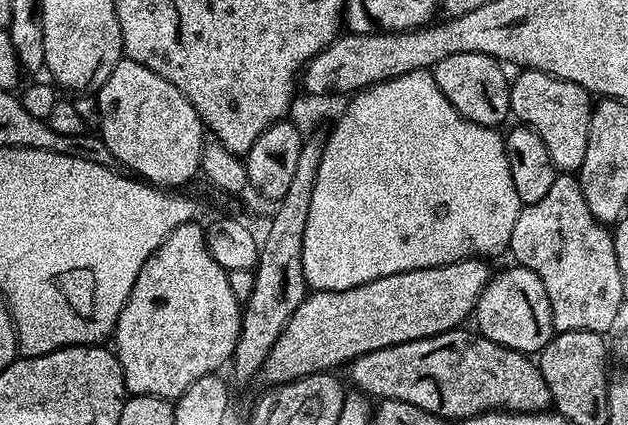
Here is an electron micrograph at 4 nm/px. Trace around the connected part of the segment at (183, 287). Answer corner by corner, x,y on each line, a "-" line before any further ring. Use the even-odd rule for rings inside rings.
194,222
176,228
161,243
159,250
155,250
155,254
151,254
151,258
147,258
143,270
139,270
139,278
135,278
135,286
127,298
127,306
123,306
123,310
119,314
117,329
113,331
111,337
112,347
115,349
116,358
121,363
121,369
123,370
126,393
134,396
158,396
164,400
176,401
177,397
183,394
183,390
187,390
187,386
193,385
198,378
220,373
222,371
221,367
224,364
226,367
233,359
233,351
239,342
239,334
241,333
242,311
242,301
237,300
231,290
228,272
226,272
223,266
219,266
219,262
215,262
215,258
211,258
211,250
207,250
204,227
200,223

